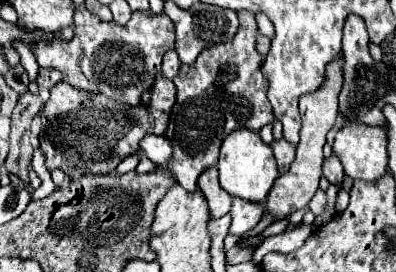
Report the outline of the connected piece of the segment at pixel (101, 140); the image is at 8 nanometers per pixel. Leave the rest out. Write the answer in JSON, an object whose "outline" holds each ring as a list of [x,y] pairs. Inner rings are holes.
{"outline":[[[157,73],[155,85],[151,87],[151,103],[143,113],[133,113],[133,109],[113,99],[105,99],[105,95],[79,91],[71,87],[67,81],[59,81],[51,89],[51,97],[39,113],[39,149],[45,155],[47,169],[61,169],[69,177],[87,173],[113,173],[121,159],[133,155],[139,149],[139,141],[147,131],[163,135],[175,99],[175,83],[163,77],[161,73]],[[151,105],[155,105],[155,111],[151,109]]]}

